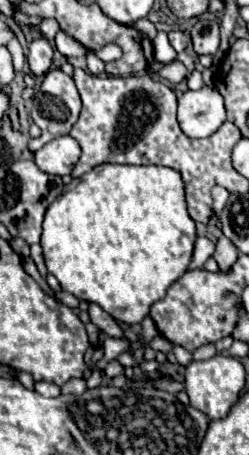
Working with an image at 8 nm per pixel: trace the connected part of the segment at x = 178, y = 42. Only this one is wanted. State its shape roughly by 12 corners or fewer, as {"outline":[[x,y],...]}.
{"outline":[[170,31],[172,47],[178,53],[186,50],[190,37],[182,31]]}

